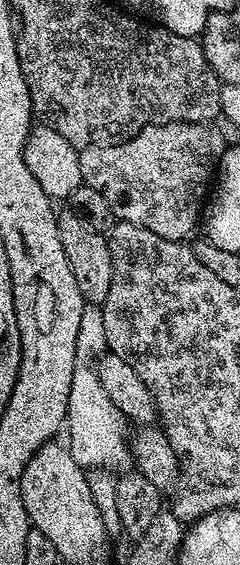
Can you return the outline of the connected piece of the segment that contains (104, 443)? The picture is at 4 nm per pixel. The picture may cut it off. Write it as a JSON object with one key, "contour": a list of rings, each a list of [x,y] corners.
{"contour":[[[99,305],[84,306],[81,313],[81,329],[77,329],[77,357],[73,369],[73,385],[69,389],[65,424],[66,446],[71,448],[73,461],[77,461],[77,465],[84,469],[94,468],[96,465],[102,465],[107,469],[123,466],[126,468],[132,462],[129,431],[127,435],[126,429],[123,428],[125,417],[117,409],[117,405],[113,405],[109,393],[105,393],[105,388],[101,386],[97,360],[106,351],[103,308]]]}

